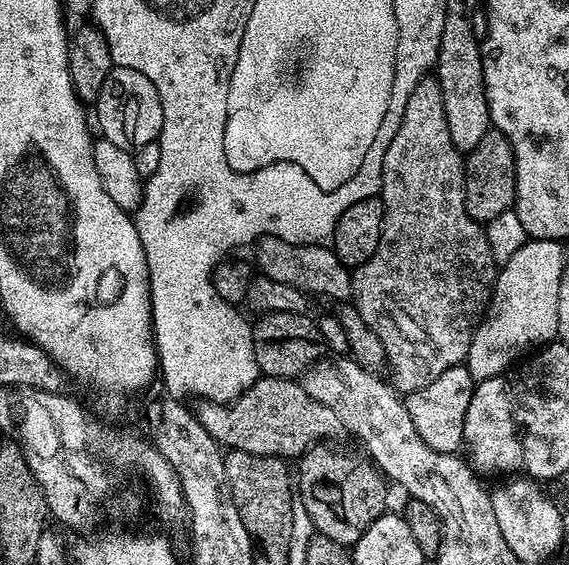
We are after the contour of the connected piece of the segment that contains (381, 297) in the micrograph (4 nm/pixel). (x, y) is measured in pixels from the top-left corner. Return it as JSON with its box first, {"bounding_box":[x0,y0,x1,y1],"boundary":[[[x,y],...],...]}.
{"bounding_box":[352,76,496,396],"boundary":[[[427,76],[421,78],[412,88],[412,96],[408,96],[408,104],[404,108],[404,116],[396,136],[392,136],[392,144],[384,152],[384,164],[382,165],[382,188],[380,197],[384,208],[384,224],[380,244],[376,252],[364,264],[360,264],[352,274],[352,305],[358,309],[358,314],[372,328],[372,332],[384,346],[386,353],[386,366],[394,379],[392,385],[399,395],[405,396],[412,391],[424,388],[432,380],[436,380],[445,369],[453,366],[461,366],[468,356],[468,348],[472,344],[474,330],[486,313],[486,307],[490,305],[490,296],[494,288],[496,277],[496,263],[492,256],[492,248],[486,239],[483,223],[472,220],[468,216],[468,208],[464,204],[464,184],[466,183],[466,164],[463,151],[452,144],[452,136],[448,136],[448,120],[444,116],[444,96],[440,92],[440,84],[437,77]]]}

